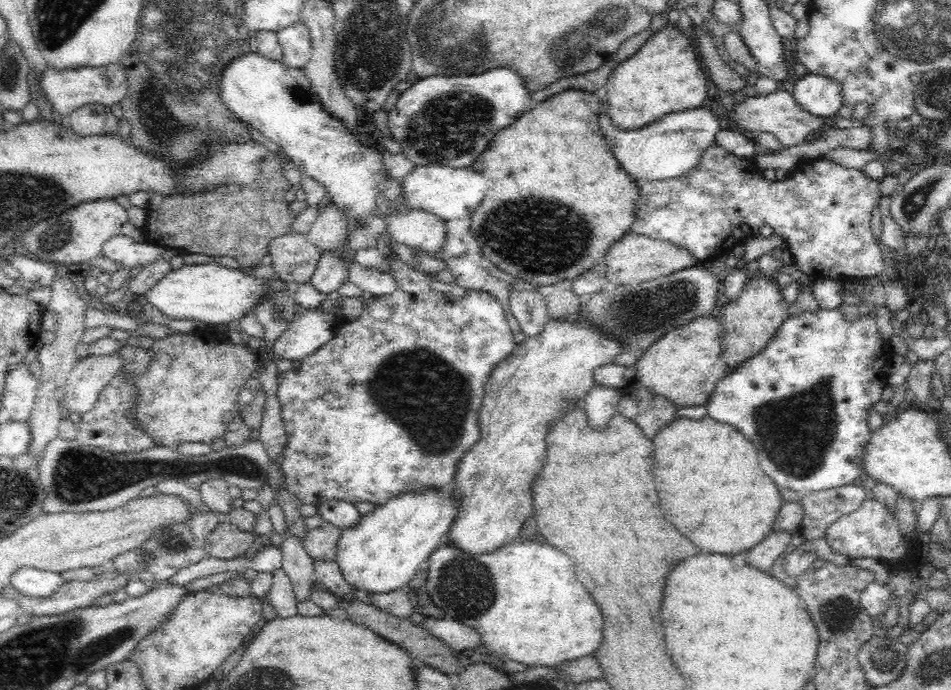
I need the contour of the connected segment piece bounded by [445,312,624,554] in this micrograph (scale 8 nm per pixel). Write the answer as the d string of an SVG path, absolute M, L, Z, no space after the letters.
M582 312L572 323L550 319L540 334L515 344L512 353L489 373L485 384L483 403L477 416L480 438L459 458L450 492L459 509L445 542L466 554L488 554L518 538L524 520L533 512L531 482L546 462L546 430L596 386L594 369L612 364L623 351L621 342L584 323Z

